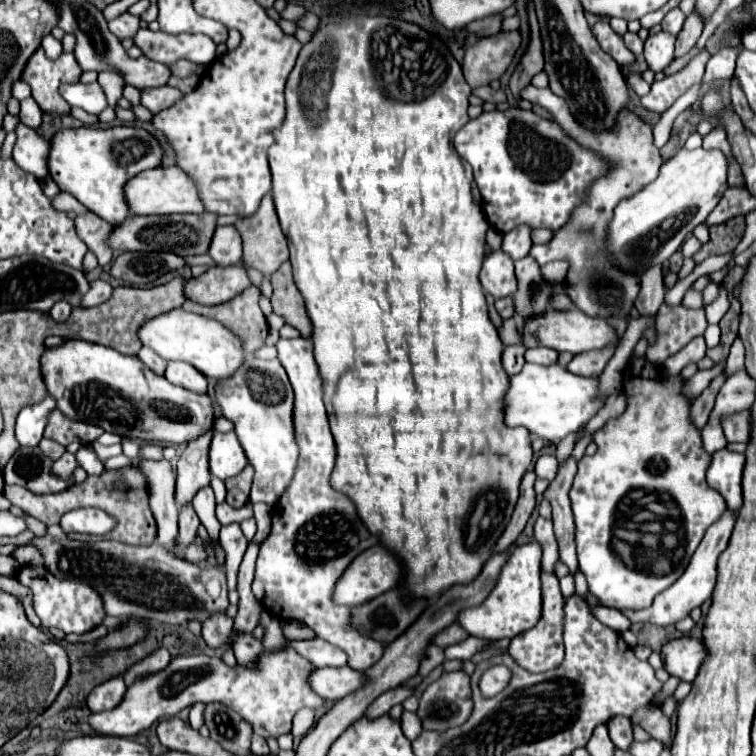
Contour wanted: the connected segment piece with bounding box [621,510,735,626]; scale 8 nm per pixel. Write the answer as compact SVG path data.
M727 510L719 520L705 532L705 536L703 536L699 548L695 550L695 554L693 554L687 570L683 572L683 576L675 584L671 584L667 590L657 594L657 598L653 600L653 604L649 608L639 611L621 610L631 623L649 622L649 624L655 624L655 626L673 626L679 620L687 618L693 608L697 608L703 602L713 598L713 590L715 590L715 582L717 582L717 558L727 548L727 542L729 542L733 524L735 524L735 514L731 514Z

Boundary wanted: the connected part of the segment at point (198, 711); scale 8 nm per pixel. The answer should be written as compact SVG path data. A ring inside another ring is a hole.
M198 702L194 704L189 713L190 726L193 729L199 730L204 724L206 704Z

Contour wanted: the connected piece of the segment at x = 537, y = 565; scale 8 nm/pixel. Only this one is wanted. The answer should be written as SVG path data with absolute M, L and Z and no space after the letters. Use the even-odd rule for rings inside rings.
M537 542L515 546L509 554L509 560L501 568L495 588L489 596L473 608L465 608L459 612L459 626L467 630L469 636L483 638L483 640L501 640L501 638L515 638L517 634L533 628L541 618L541 546Z

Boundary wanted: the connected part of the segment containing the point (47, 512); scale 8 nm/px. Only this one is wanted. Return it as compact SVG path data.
M129 464L121 470L105 470L101 476L89 476L85 482L73 484L67 490L57 494L33 494L23 486L5 486L3 496L13 506L19 506L27 516L39 518L45 526L59 524L61 516L69 510L91 506L91 508L105 510L117 520L115 530L105 534L103 538L117 540L123 544L133 544L133 546L149 546L155 542L157 528L155 528L153 514L149 510L149 490L145 486L145 474L141 474L141 468L137 464Z

